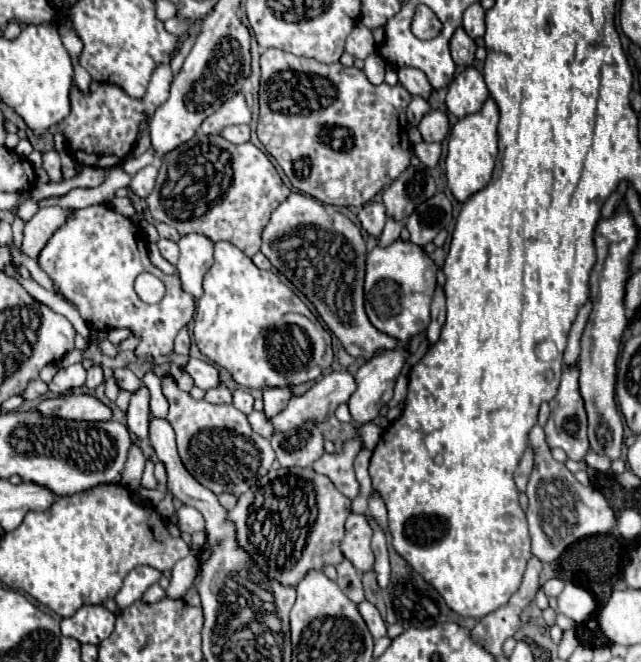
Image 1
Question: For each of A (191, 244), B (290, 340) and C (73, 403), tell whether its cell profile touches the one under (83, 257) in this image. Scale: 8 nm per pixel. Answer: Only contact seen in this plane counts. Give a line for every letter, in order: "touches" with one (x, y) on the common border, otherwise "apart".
A: touches (182, 288)
B: touches (194, 312)
C: apart

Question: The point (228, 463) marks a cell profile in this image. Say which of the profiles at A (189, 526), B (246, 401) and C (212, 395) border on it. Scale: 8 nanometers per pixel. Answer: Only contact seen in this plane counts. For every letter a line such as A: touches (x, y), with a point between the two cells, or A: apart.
A: apart
B: touches (238, 409)
C: touches (216, 403)

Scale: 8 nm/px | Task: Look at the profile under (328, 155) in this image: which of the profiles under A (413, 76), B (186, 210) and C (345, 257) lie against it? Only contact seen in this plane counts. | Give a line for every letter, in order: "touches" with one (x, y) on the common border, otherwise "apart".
A: touches (405, 88)
B: touches (269, 156)
C: touches (320, 201)

